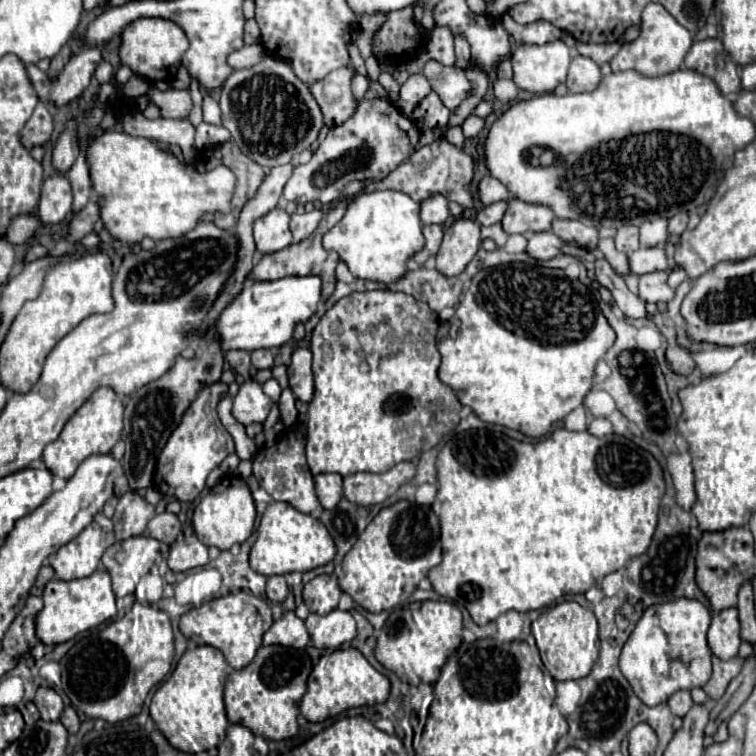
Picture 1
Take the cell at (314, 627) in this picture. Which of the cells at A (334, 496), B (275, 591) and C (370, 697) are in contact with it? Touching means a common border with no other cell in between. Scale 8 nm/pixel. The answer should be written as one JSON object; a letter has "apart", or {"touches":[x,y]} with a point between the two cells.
{"A":"apart","B":"apart","C":{"touches":[332,649]}}

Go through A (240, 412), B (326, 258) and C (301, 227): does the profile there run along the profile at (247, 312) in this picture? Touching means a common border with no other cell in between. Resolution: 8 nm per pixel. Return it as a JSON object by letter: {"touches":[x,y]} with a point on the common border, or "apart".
{"A":"apart","B":{"touches":[295,274]},"C":"apart"}

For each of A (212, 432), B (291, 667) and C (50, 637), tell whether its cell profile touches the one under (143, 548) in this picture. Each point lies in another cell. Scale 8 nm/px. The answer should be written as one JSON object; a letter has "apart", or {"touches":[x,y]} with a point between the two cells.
{"A":"apart","B":"apart","C":{"touches":[111,581]}}

